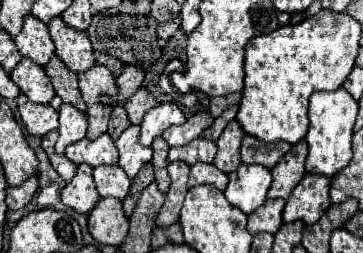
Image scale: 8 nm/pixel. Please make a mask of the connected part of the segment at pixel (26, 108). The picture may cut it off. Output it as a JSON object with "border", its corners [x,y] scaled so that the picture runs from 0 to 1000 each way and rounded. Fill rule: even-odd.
{"border":[[[63,368],[47,383],[47,423],[58,447],[58,470],[85,534],[118,542],[124,526],[146,518],[163,502],[157,478],[157,439],[140,415],[107,415],[85,407]]]}

